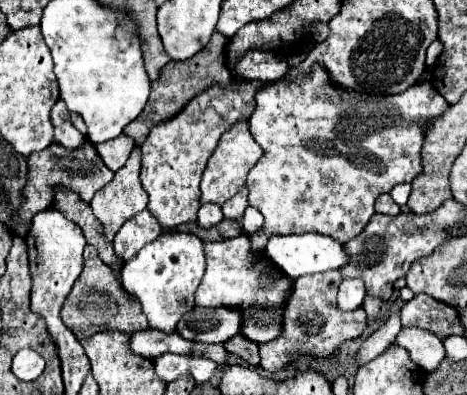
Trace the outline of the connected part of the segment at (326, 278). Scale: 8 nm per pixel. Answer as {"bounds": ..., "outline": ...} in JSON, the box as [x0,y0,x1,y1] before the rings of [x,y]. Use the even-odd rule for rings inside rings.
{"bounds":[260,271,382,373],"outline":[[[326,271],[314,275],[302,275],[294,281],[292,295],[284,307],[284,329],[282,335],[270,343],[260,345],[260,367],[268,373],[280,371],[286,365],[294,363],[298,355],[312,355],[318,359],[334,355],[340,345],[350,339],[358,339],[366,329],[366,315],[374,319],[380,313],[382,301],[376,297],[366,297],[362,306],[349,312],[340,311],[336,304],[336,291],[342,283],[340,271]],[[366,311],[366,313],[364,313]]]}

